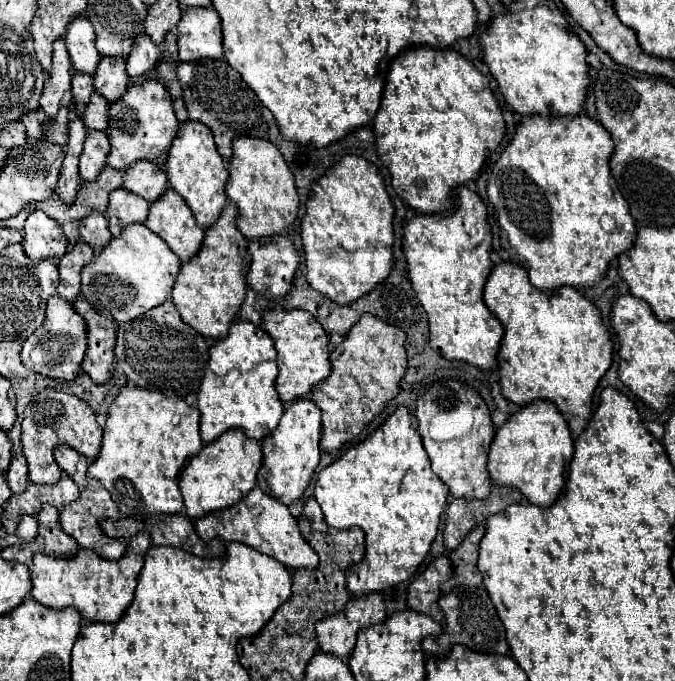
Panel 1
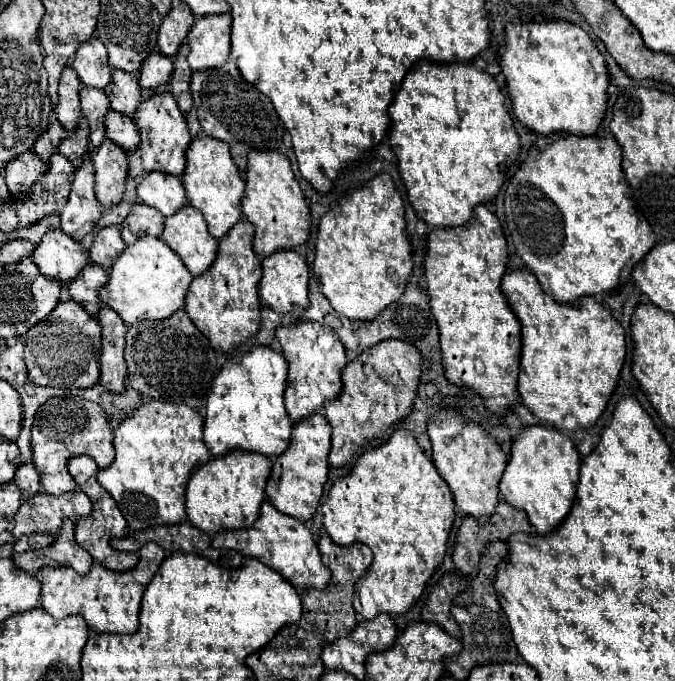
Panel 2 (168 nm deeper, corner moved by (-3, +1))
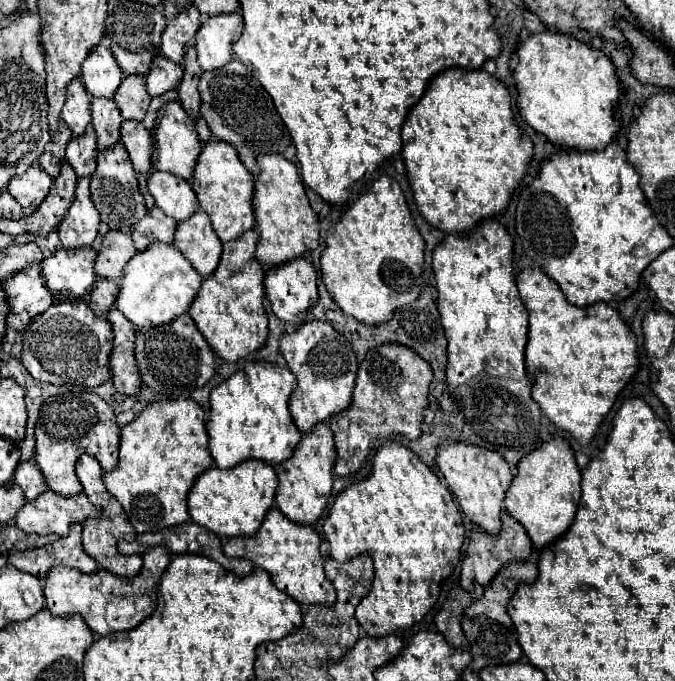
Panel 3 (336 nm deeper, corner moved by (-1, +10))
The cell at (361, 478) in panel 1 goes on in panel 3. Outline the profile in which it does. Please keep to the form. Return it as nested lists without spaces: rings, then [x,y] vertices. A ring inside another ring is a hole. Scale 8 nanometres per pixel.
[[[385,444],[375,454],[373,470],[367,480],[351,484],[335,498],[329,518],[323,524],[323,532],[331,546],[331,558],[345,562],[347,556],[359,556],[365,552],[373,558],[375,580],[371,584],[371,592],[359,602],[355,610],[355,618],[373,638],[401,632],[423,620],[423,616],[435,606],[439,598],[441,582],[453,574],[465,540],[463,518],[457,510],[457,504],[453,502],[453,494],[413,450],[401,444]]]

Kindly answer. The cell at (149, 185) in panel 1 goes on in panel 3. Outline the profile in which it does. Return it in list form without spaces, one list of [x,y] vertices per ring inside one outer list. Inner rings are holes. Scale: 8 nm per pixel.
[[[155,170],[147,180],[147,188],[157,206],[177,222],[183,222],[187,216],[193,214],[193,210],[199,208],[191,182],[177,178],[169,172]]]

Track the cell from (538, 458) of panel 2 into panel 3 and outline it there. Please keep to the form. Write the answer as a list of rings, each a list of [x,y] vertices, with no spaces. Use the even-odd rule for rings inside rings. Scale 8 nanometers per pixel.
[[[553,436],[549,442],[543,442],[537,450],[529,452],[519,462],[517,470],[519,472],[505,496],[505,508],[527,530],[533,548],[541,552],[561,538],[573,524],[581,500],[581,472],[569,442],[559,436]]]

